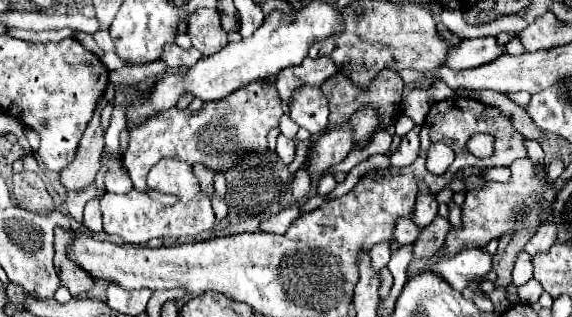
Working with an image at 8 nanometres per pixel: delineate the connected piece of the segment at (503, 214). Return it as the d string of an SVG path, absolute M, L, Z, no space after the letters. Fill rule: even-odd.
M529 157L517 159L511 163L511 179L509 183L493 183L489 181L483 189L469 191L465 195L463 203L463 229L451 229L445 247L449 253L457 253L461 247L479 247L483 243L489 243L493 237L501 237L509 231L519 231L525 227L541 225L543 213L539 211L539 193L543 193L547 203L555 201L555 191L551 183L539 183L535 177L535 167ZM545 185L545 189L543 189Z

